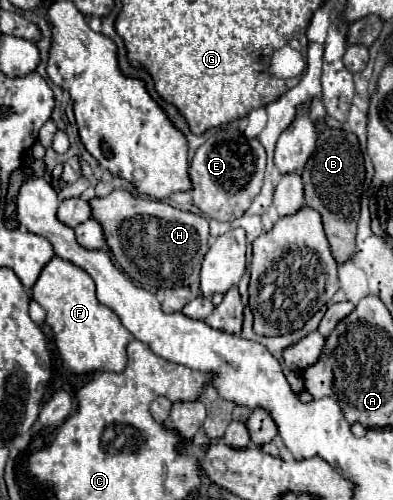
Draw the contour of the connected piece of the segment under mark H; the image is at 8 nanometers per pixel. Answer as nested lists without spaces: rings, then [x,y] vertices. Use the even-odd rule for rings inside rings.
[[[115,189],[111,195],[89,203],[93,217],[103,227],[113,257],[131,279],[151,289],[191,287],[199,283],[201,261],[209,249],[209,223],[205,217],[147,197],[133,199],[125,189]]]

